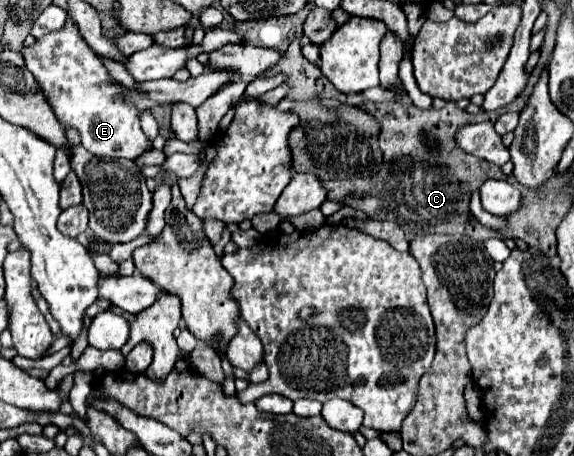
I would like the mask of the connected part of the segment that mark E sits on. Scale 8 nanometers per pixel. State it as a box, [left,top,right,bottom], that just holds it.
[24,19,150,159]

